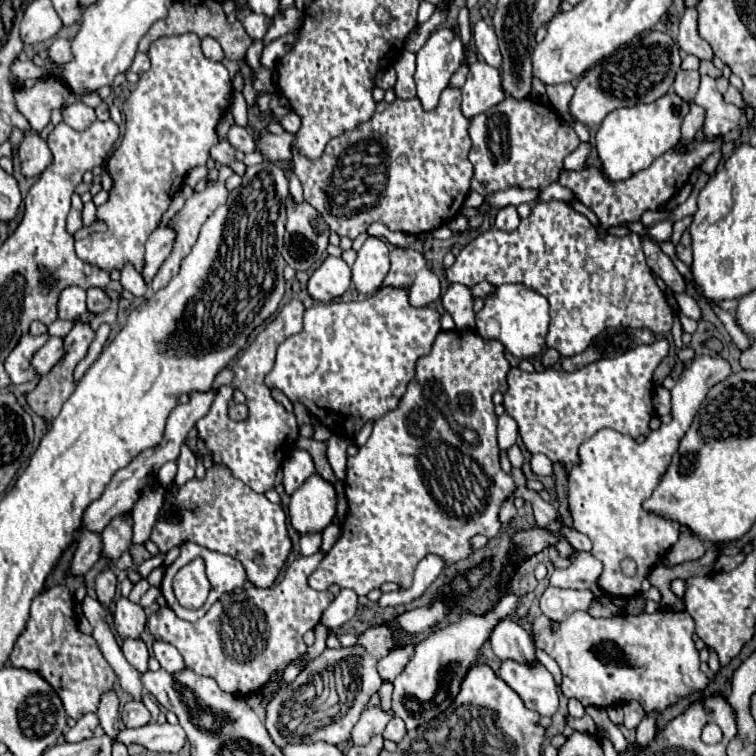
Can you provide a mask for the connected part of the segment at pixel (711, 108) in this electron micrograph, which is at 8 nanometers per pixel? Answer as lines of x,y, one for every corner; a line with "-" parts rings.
701,76
701,86
695,96
695,104
699,104
705,110
703,132
707,140
731,136
739,128
743,112
737,106
727,104
723,100
713,78

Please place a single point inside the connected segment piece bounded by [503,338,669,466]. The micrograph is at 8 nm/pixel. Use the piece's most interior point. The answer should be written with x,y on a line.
556,411

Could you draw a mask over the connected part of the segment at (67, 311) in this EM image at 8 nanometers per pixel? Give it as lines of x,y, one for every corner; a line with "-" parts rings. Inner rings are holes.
79,286
65,288
59,298
59,318
61,320
75,320
85,310
87,310
87,292

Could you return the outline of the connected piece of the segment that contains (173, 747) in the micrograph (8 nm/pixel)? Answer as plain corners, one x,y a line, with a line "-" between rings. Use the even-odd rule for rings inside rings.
149,722
141,728
135,728
135,730
121,730
119,736
115,738
119,742
125,742
125,744
131,744
131,742
141,742
141,744
147,744
149,742
149,750
151,752
159,752
159,754
165,754
165,752
179,752
185,744
187,744
187,736
185,736
185,730
177,724
157,724
157,722

